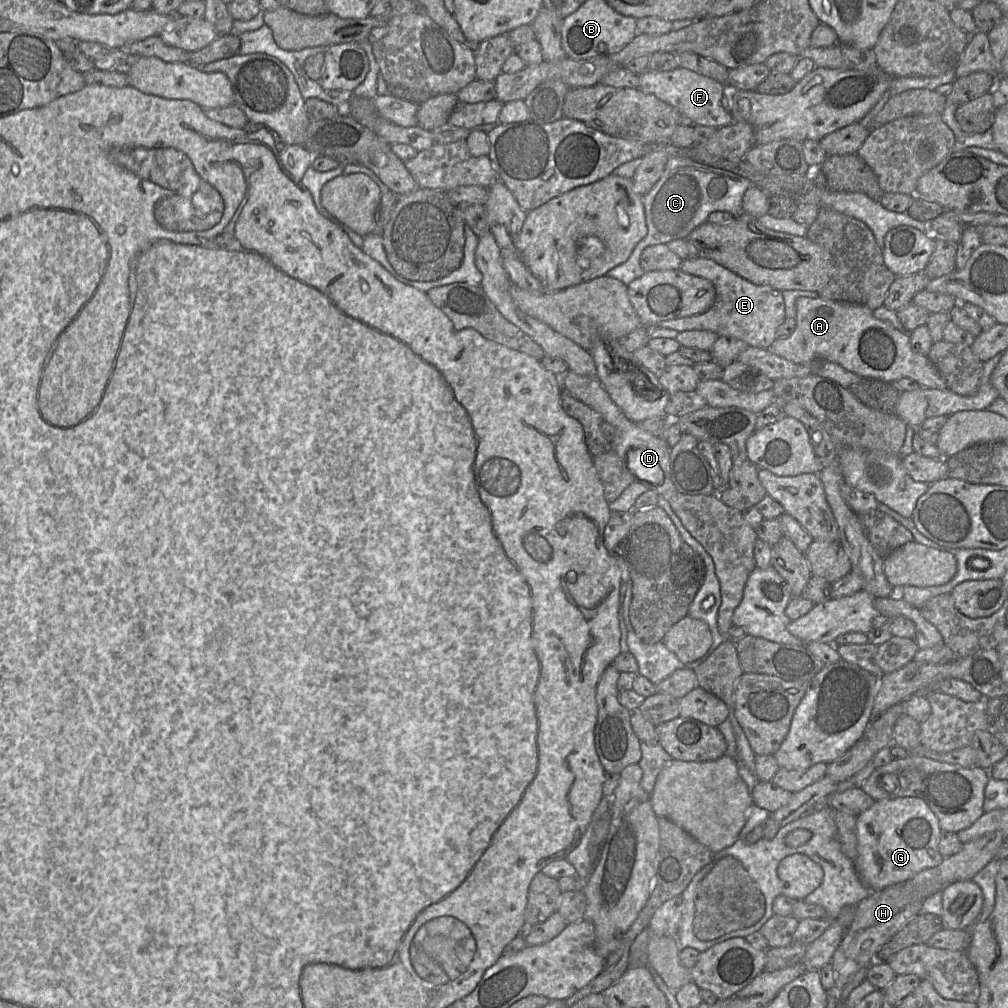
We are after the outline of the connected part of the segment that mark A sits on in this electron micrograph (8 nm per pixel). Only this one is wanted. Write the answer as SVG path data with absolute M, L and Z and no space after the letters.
M799 297L795 304L795 330L786 338L777 338L770 347L779 357L799 365L813 361L833 362L862 378L886 382L911 378L923 389L947 388L927 355L913 351L909 332L897 330L892 324L875 318L867 306L821 297Z

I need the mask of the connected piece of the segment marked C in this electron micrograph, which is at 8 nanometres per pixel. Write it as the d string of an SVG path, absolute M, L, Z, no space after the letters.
M671 150L661 178L643 196L647 235L635 246L627 261L615 266L606 275L628 285L645 273L640 265L640 256L645 248L685 239L696 227L705 223L713 212L723 211L738 217L743 212L744 193L751 185L748 179L733 172L697 163L684 153Z

